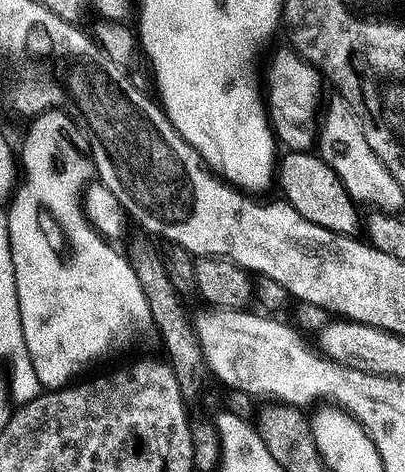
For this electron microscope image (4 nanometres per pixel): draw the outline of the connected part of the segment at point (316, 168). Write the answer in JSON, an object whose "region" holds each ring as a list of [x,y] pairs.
{"region":[[[287,152],[279,162],[278,185],[284,191],[283,198],[308,222],[320,225],[338,235],[355,236],[362,227],[362,217],[356,208],[351,192],[339,179],[338,172],[331,169],[321,156],[311,152]]]}

